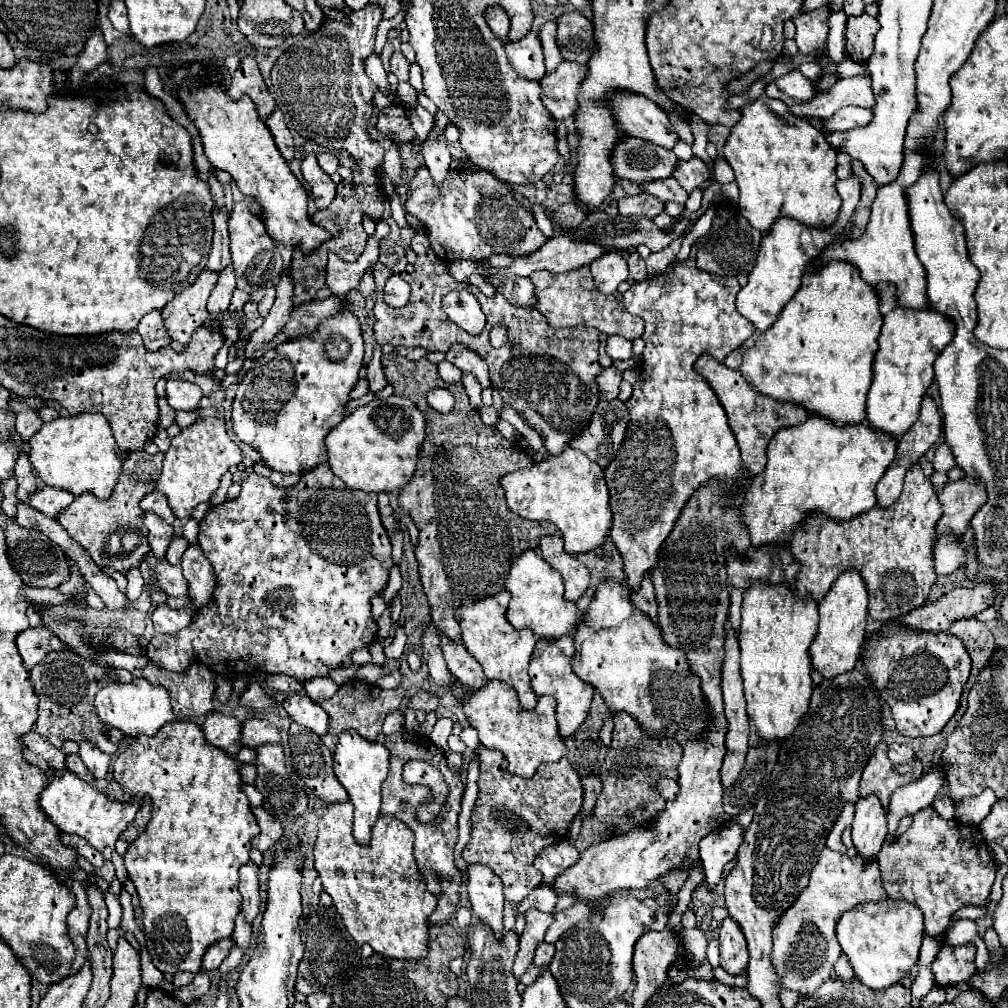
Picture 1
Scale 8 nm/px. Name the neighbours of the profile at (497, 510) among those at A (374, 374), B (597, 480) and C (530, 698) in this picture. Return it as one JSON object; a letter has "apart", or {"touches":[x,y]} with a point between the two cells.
{"A":{"touches":[383,370]},"B":{"touches":[514,511]},"C":{"touches":[469,602]}}

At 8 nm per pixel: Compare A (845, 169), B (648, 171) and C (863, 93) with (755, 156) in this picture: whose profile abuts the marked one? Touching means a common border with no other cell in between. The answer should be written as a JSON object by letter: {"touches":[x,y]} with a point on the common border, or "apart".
{"A":{"touches":[836,166]},"B":"apart","C":{"touches":[806,118]}}

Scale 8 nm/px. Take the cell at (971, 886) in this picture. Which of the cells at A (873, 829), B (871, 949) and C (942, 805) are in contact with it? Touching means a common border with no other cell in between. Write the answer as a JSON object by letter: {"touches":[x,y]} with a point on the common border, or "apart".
{"A":{"touches":[881,848]},"B":{"touches":[918,908]},"C":{"touches":[940,815]}}

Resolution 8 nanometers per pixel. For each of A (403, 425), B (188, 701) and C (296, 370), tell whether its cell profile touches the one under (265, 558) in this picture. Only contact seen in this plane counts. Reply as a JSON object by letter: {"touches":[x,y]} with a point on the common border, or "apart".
{"A":{"touches":[346,484]},"B":{"touches":[186,669]},"C":{"touches":[313,468]}}

